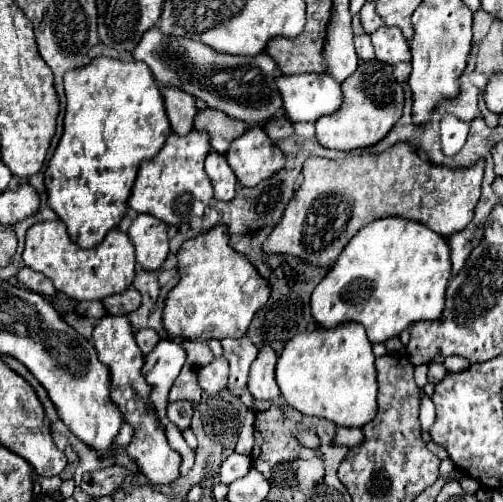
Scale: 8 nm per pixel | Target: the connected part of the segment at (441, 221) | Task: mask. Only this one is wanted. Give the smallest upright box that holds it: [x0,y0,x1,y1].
[263,143,483,267]

